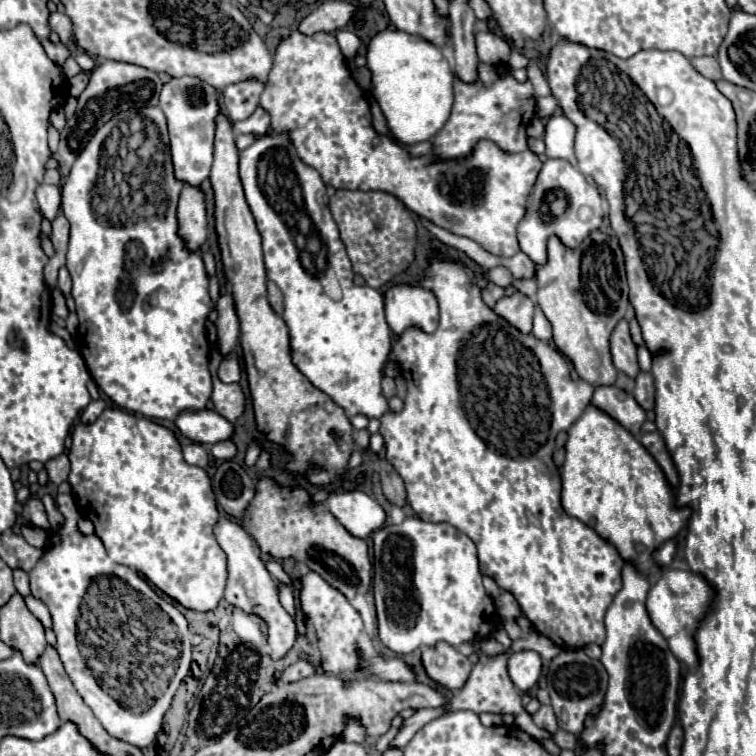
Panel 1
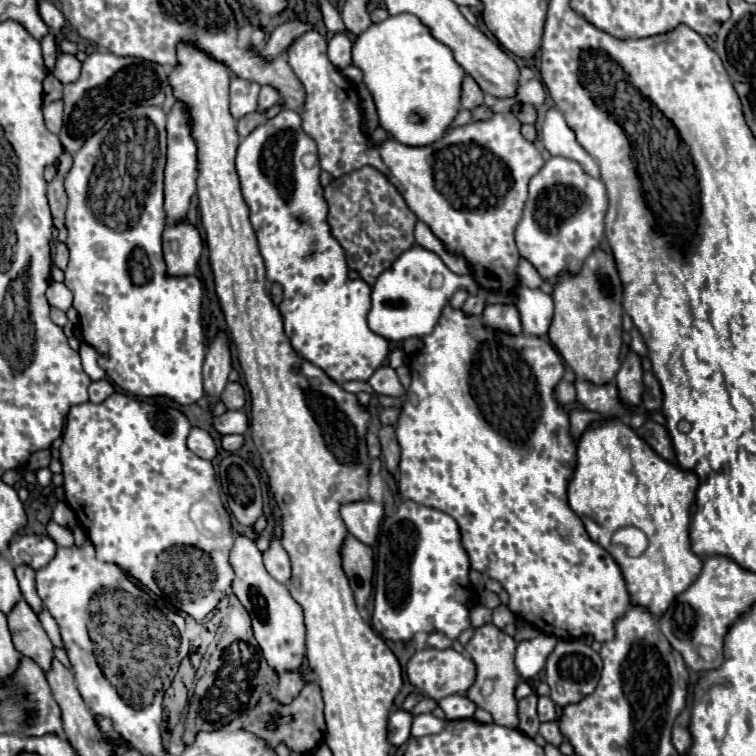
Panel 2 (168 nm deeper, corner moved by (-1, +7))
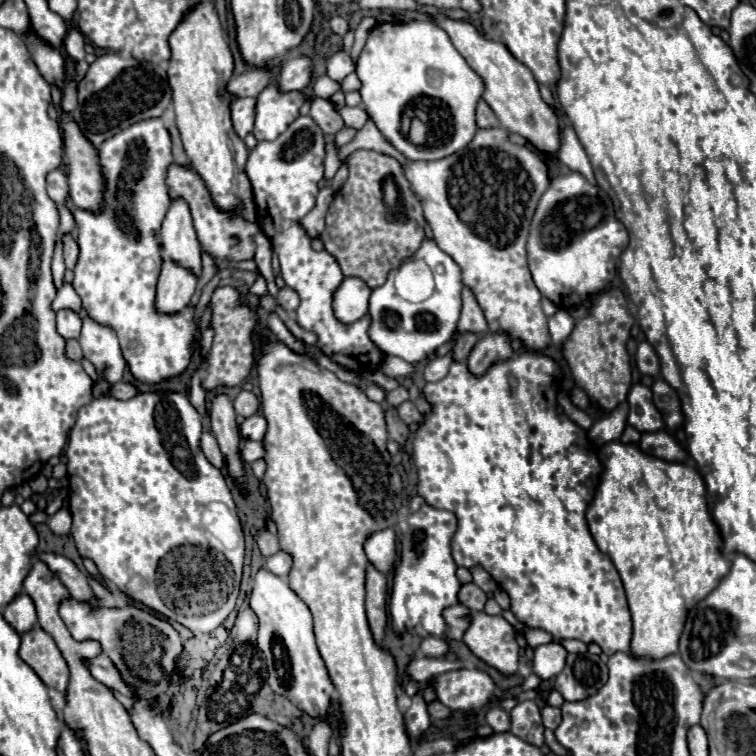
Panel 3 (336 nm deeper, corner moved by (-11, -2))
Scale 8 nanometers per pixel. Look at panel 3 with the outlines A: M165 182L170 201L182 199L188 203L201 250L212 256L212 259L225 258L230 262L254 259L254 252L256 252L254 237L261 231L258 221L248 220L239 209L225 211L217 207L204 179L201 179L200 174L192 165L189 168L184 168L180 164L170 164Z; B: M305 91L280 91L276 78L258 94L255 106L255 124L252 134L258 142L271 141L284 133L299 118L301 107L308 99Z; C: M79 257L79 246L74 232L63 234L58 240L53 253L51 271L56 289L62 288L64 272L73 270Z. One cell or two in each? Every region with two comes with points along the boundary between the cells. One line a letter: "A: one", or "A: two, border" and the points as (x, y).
A: one
B: one
C: two, border (60, 238), (62, 257), (66, 268)

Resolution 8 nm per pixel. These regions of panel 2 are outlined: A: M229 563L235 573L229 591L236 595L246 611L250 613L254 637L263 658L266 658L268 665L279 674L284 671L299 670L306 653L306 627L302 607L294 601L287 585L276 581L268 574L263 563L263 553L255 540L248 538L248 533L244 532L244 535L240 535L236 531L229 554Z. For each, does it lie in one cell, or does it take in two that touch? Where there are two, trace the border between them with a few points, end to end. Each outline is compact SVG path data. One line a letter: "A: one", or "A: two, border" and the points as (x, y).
A: one

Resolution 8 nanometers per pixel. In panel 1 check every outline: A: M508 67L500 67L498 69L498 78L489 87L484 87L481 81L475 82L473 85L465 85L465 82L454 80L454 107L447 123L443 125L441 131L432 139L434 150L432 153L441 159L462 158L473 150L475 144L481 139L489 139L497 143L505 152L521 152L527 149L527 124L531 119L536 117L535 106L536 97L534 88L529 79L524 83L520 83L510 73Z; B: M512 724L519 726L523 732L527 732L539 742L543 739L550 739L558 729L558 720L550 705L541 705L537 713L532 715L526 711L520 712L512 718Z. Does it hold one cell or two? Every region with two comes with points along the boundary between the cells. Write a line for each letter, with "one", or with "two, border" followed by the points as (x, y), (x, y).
A: one
B: two, border (532, 715), (532, 721), (538, 727), (545, 729), (551, 734)

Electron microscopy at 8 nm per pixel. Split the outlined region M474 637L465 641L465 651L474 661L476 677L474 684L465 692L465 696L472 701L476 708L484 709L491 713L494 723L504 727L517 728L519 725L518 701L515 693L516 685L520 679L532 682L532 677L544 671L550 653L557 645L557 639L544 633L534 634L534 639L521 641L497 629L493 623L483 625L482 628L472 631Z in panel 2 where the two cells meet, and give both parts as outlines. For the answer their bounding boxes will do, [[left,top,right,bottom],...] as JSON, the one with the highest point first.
[[464,623,520,728],[515,633,557,682]]

